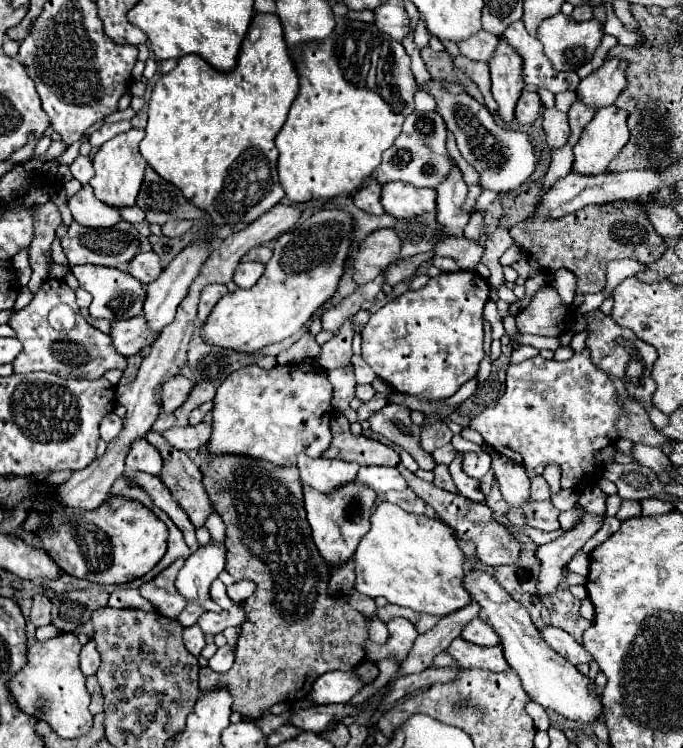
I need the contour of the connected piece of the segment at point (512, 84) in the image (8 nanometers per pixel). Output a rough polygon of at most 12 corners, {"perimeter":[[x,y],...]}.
{"perimeter":[[499,41],[491,93],[503,123],[515,121],[525,87],[519,55]]}

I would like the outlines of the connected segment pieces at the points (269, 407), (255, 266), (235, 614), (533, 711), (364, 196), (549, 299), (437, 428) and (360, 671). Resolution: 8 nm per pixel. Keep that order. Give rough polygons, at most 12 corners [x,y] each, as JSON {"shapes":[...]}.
{"shapes":[[[233,371],[213,399],[211,459],[295,467],[331,443],[325,373]],[[239,263],[233,283],[249,289],[263,275],[261,263]],[[243,609],[203,613],[197,625],[205,635],[217,635],[243,623]],[[529,701],[525,709],[539,731],[549,729],[549,717],[539,703]],[[381,185],[361,187],[353,203],[373,215],[381,215]],[[553,285],[541,287],[515,317],[521,335],[559,337],[573,307]],[[443,421],[421,431],[421,447],[433,453],[453,437]],[[363,661],[357,669],[363,681],[371,683],[377,677],[377,667]]]}

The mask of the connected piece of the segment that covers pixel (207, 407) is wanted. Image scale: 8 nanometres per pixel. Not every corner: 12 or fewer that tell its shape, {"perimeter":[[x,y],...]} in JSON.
{"perimeter":[[203,403],[189,415],[189,425],[197,425],[211,411],[213,403]]}

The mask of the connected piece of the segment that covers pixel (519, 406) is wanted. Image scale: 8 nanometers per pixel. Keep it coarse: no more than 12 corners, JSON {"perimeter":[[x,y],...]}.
{"perimeter":[[587,351],[507,369],[469,429],[561,489],[601,477],[595,453],[627,409]]}

